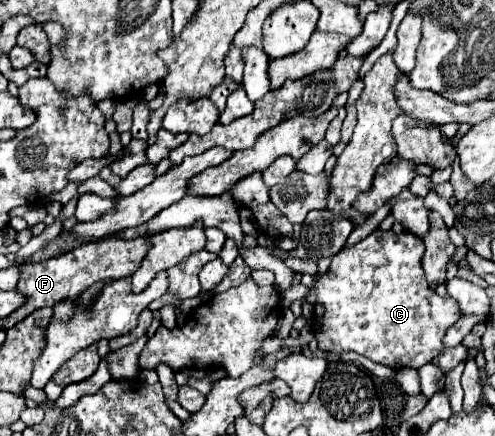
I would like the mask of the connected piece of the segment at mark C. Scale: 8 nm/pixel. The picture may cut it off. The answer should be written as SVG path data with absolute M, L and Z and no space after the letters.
M376 229L366 239L352 247L342 249L342 253L332 257L330 269L316 281L316 305L314 305L314 335L318 339L318 349L340 353L356 351L376 363L388 365L392 369L402 367L422 367L444 351L442 337L446 331L462 317L456 301L434 297L422 269L424 243L412 233L396 235L392 229Z

